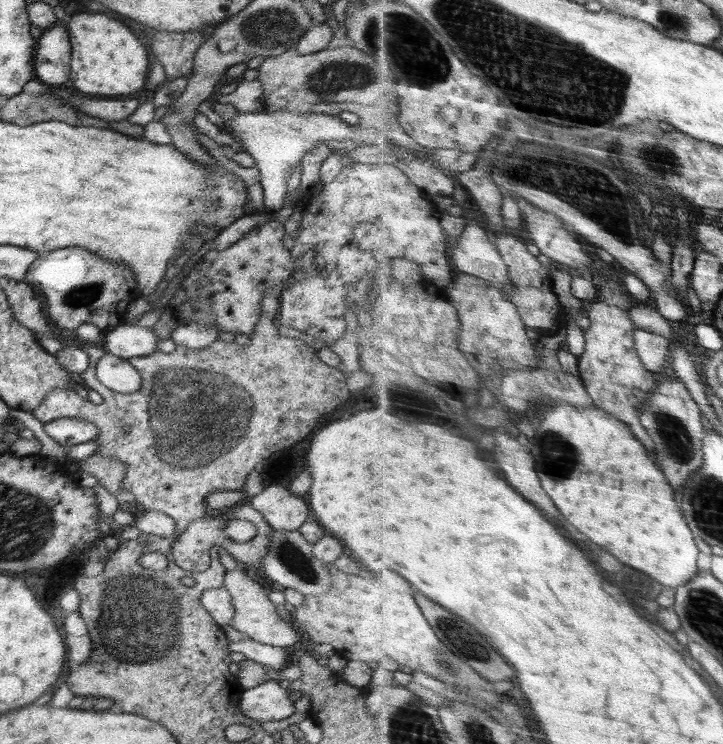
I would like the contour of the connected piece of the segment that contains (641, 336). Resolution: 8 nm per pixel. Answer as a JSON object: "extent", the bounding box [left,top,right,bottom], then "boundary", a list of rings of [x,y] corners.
{"extent":[635,329,672,372],"boundary":[[[648,329],[635,332],[639,355],[649,369],[654,372],[664,372],[671,364],[670,342],[672,339],[653,333]]]}

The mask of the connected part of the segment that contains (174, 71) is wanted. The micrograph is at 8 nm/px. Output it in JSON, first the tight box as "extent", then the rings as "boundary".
{"extent":[152,30,206,80],"boundary":[[[200,30],[178,32],[154,32],[152,50],[158,62],[164,66],[167,80],[181,76],[188,77],[193,71],[194,55],[198,47],[206,40]]]}

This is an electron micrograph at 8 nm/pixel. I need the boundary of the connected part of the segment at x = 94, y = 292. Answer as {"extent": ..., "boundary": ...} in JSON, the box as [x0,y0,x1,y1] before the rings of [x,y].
{"extent":[24,248,141,333],"boundary":[[[62,248],[42,254],[26,271],[24,281],[46,298],[48,320],[72,333],[82,324],[113,329],[125,322],[128,304],[141,297],[131,268],[121,262],[106,262],[84,248]]]}

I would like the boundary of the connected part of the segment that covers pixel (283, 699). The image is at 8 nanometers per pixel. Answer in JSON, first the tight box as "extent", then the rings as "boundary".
{"extent":[238,680,294,721],"boundary":[[[268,680],[244,690],[238,703],[239,711],[250,721],[280,721],[292,716],[294,703],[281,681]]]}

